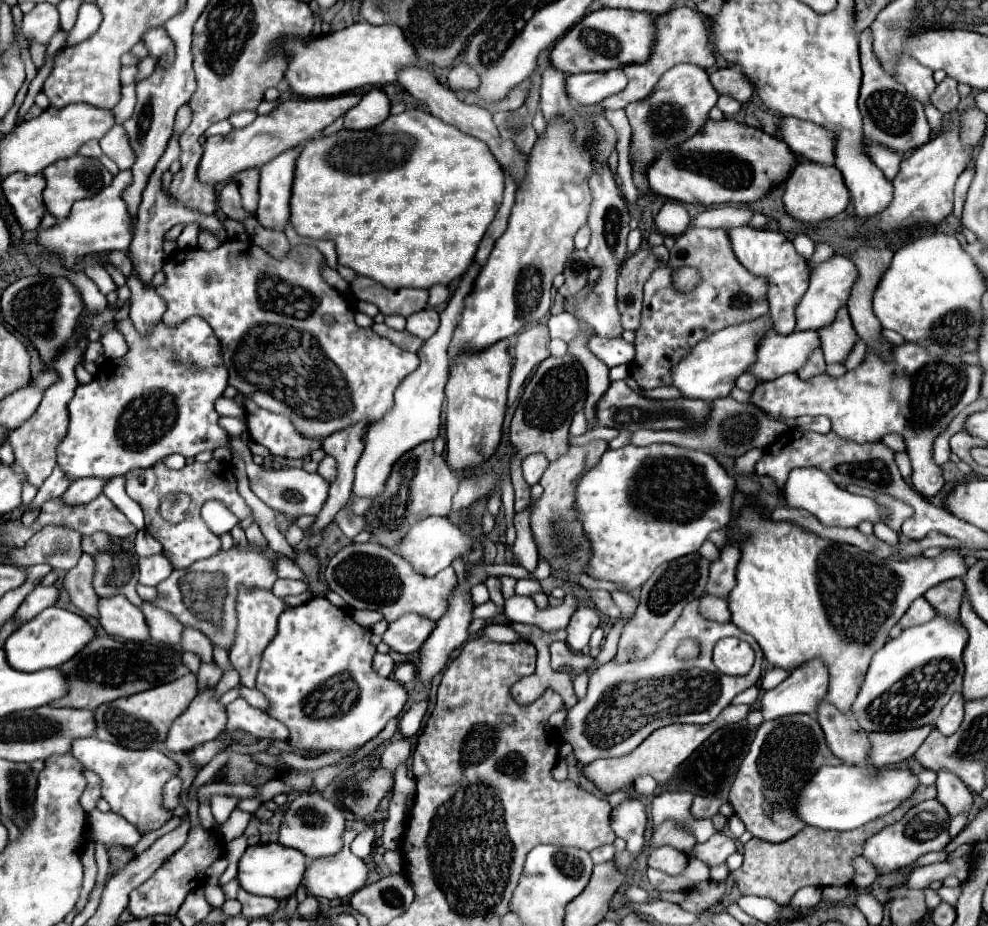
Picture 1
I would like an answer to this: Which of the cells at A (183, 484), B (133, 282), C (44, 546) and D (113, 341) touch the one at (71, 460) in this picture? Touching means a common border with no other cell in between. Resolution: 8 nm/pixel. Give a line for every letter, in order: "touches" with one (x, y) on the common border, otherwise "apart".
A: touches (143, 469)
B: touches (138, 330)
C: apart
D: touches (127, 344)

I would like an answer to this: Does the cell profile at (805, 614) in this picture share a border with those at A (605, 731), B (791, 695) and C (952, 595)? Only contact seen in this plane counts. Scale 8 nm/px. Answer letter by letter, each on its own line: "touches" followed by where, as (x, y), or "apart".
A: touches (751, 636)
B: touches (825, 668)
C: touches (941, 582)

